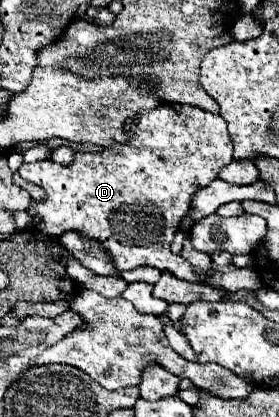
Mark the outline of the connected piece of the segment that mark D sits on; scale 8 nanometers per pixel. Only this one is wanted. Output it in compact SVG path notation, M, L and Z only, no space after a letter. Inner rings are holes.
M165 104L139 114L137 120L139 122L129 130L129 144L115 144L99 154L77 152L69 166L43 160L19 168L21 178L45 190L45 198L35 204L33 226L51 237L73 230L81 234L85 242L97 240L107 250L117 272L153 266L169 270L187 282L223 286L227 292L263 288L259 274L249 268L217 270L205 280L203 274L191 270L185 258L169 250L189 210L191 196L213 182L219 170L231 162L233 146L223 118L187 104Z

